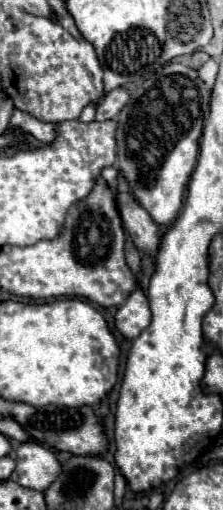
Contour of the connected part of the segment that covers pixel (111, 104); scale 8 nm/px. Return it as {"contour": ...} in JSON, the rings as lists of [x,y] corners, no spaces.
{"contour":[[[123,87],[113,89],[111,93],[105,95],[103,103],[97,107],[97,121],[107,121],[107,119],[117,119],[119,111],[127,105],[129,101],[129,91]]]}

